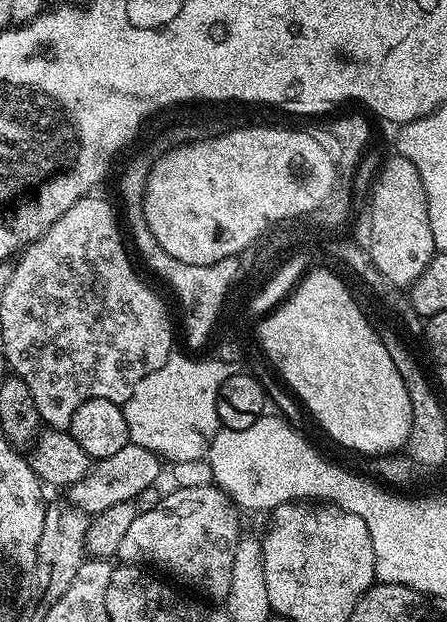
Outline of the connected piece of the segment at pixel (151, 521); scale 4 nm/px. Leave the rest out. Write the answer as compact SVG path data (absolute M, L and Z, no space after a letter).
M213 483L174 489L159 505L143 508L132 519L120 542L117 560L163 569L158 571L171 573L175 582L183 581L199 589L203 598L214 603L225 602L232 584L233 556L240 540L237 512L230 496Z

